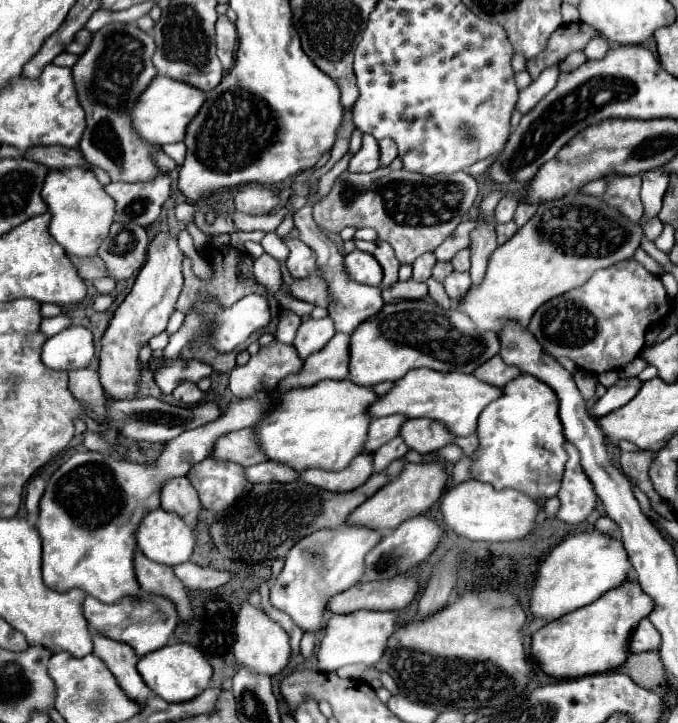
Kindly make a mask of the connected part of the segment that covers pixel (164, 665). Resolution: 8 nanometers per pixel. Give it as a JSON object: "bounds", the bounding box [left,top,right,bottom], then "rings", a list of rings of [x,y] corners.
{"bounds":[137,642,213,702],"rings":[[[177,642],[171,646],[165,646],[157,652],[151,652],[143,658],[139,658],[137,662],[137,670],[143,676],[145,684],[163,700],[169,702],[185,702],[185,700],[193,700],[193,696],[199,696],[211,682],[213,676],[213,668],[207,662],[207,658],[191,644],[185,642]]]}

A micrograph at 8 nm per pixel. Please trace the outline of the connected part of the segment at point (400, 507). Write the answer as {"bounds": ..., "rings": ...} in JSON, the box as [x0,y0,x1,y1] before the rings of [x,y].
{"bounds":[349,460,449,530],"rings":[[[431,460],[431,462],[421,462],[421,464],[405,464],[405,468],[401,470],[401,474],[397,478],[393,478],[387,486],[383,486],[381,490],[377,490],[367,502],[363,502],[351,516],[349,520],[353,524],[365,524],[369,528],[377,528],[377,530],[393,530],[397,528],[401,522],[427,512],[445,492],[449,474],[445,472],[445,466],[439,460]]]}

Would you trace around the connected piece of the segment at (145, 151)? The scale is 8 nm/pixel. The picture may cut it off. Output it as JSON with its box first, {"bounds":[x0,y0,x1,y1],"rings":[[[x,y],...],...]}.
{"bounds":[73,22,159,182],"rings":[[[113,22],[93,34],[93,44],[79,56],[73,72],[79,102],[87,114],[87,130],[81,138],[79,150],[93,166],[105,170],[113,182],[145,182],[159,170],[151,162],[151,144],[143,142],[129,124],[129,108],[133,108],[139,94],[155,78],[151,54],[155,52],[153,36],[139,30],[135,24]]]}

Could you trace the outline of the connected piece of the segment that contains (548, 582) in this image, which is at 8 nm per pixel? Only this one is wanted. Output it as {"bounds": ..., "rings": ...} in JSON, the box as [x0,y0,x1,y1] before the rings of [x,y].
{"bounds":[529,532,631,622],"rings":[[[581,532],[569,536],[557,548],[553,548],[553,552],[539,566],[529,598],[529,612],[533,618],[541,618],[545,622],[557,620],[567,612],[587,606],[607,590],[623,584],[629,570],[631,564],[627,552],[617,538],[613,540],[601,532]]]}

